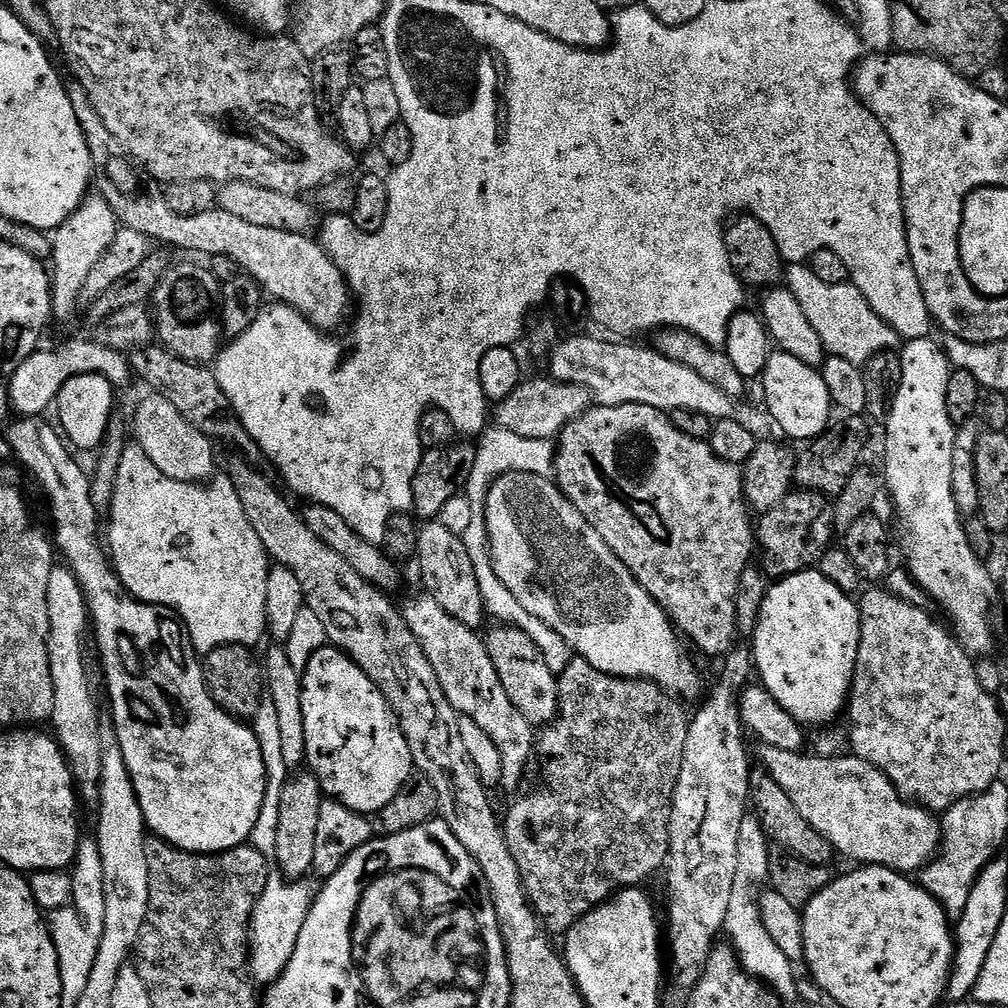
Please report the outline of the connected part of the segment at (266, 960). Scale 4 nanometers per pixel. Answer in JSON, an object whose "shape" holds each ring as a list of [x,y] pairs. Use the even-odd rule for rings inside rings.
{"shape":[[[268,880],[266,890],[252,912],[250,925],[250,975],[260,986],[274,983],[286,970],[311,908],[312,894],[304,887],[306,885],[284,880],[277,880],[277,883],[276,880]]]}

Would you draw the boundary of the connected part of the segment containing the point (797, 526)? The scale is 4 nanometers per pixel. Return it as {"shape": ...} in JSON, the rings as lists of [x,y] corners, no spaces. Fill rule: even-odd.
{"shape":[[[792,490],[776,506],[771,506],[759,517],[754,528],[758,545],[758,560],[768,578],[783,578],[809,571],[819,565],[825,552],[833,547],[833,505],[820,492]]]}

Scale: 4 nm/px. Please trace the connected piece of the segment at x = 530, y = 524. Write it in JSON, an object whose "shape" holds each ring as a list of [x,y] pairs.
{"shape":[[[508,472],[502,474],[489,486],[489,494],[485,502],[486,526],[489,532],[489,546],[492,552],[492,562],[494,570],[497,572],[498,578],[505,584],[506,589],[514,594],[514,598],[528,614],[534,615],[538,621],[544,622],[550,630],[554,630],[564,639],[572,652],[579,659],[590,662],[590,666],[594,666],[598,670],[602,670],[611,676],[621,676],[623,680],[649,680],[654,682],[665,692],[671,692],[673,696],[681,701],[688,700],[699,701],[700,694],[700,672],[684,657],[684,652],[680,649],[682,645],[681,639],[667,614],[660,609],[656,599],[644,589],[643,586],[634,578],[634,574],[630,574],[630,570],[626,570],[626,566],[616,557],[614,550],[610,550],[610,546],[606,546],[606,542],[602,542],[602,534],[598,534],[598,530],[594,530],[594,526],[590,526],[590,522],[586,522],[586,518],[582,518],[582,514],[569,502],[568,497],[556,487],[555,483],[549,477],[539,477],[538,474],[524,472]]]}

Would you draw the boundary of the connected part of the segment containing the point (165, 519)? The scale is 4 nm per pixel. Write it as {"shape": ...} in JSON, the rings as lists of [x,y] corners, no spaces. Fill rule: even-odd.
{"shape":[[[144,455],[136,456],[135,460],[121,460],[108,510],[110,528],[106,542],[125,591],[149,606],[176,610],[197,653],[207,654],[227,644],[255,649],[256,643],[266,636],[264,591],[270,557],[250,522],[244,520],[238,494],[227,479],[216,478],[203,486],[178,482],[167,478]]]}

